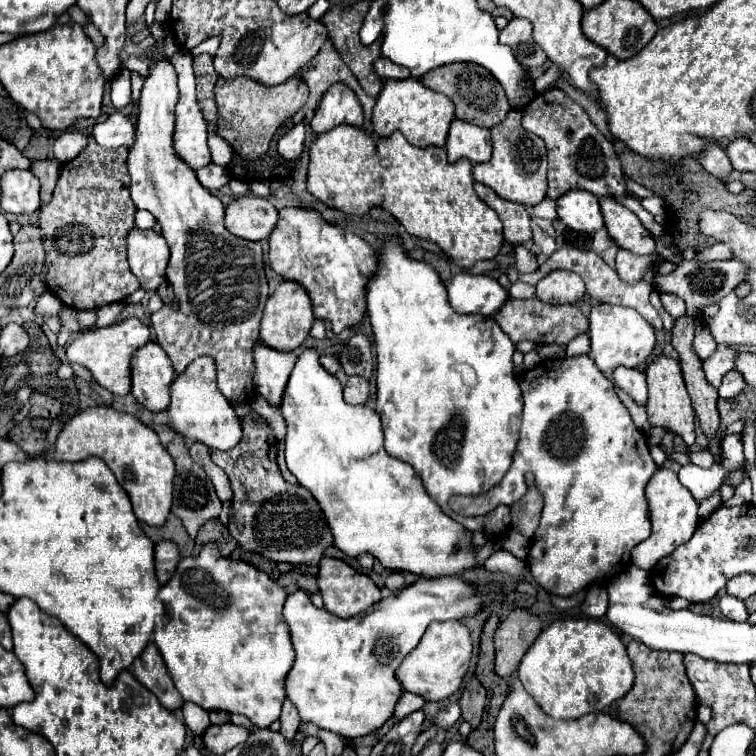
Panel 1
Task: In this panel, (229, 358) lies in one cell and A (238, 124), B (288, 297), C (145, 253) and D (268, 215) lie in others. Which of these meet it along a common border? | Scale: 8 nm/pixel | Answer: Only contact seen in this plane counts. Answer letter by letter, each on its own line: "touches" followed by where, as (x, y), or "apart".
A: apart
B: touches (261, 315)
C: touches (169, 254)
D: touches (232, 233)

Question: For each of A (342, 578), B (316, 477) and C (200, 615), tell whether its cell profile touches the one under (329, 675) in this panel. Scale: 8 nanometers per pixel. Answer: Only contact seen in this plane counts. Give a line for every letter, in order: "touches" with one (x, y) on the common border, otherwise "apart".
A: touches (351, 615)
B: touches (439, 576)
C: touches (292, 645)

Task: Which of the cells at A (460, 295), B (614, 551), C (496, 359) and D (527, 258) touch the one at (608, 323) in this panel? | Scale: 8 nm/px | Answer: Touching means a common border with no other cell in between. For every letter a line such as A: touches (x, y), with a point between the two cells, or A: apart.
A: apart
B: touches (597, 367)
C: apart
D: apart

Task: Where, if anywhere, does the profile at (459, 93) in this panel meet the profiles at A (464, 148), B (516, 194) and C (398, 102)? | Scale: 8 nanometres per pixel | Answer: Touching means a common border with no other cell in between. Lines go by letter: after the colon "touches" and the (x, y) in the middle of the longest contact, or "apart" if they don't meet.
A: touches (472, 123)
B: touches (502, 120)
C: touches (441, 93)

